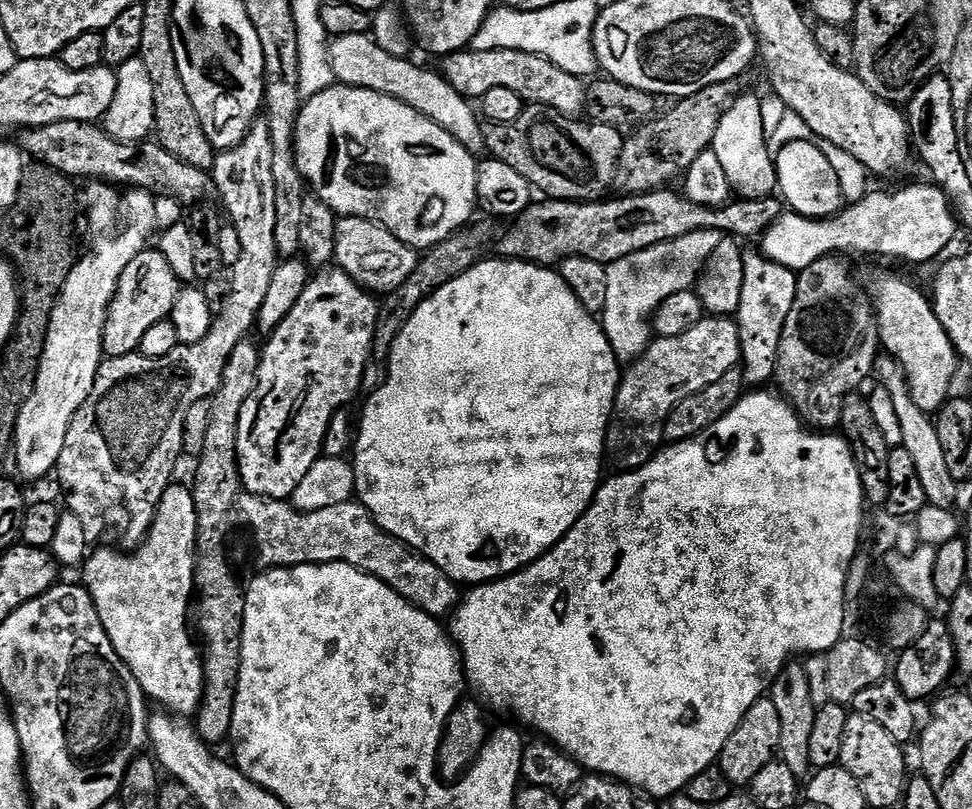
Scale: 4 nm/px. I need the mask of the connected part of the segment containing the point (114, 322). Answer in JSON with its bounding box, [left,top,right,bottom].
[104,250,182,357]

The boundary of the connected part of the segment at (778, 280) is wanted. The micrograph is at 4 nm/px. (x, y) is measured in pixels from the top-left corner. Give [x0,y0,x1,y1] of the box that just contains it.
[734,250,797,386]

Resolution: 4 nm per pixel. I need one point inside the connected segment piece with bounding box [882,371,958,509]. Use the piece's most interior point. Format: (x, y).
(920, 435)

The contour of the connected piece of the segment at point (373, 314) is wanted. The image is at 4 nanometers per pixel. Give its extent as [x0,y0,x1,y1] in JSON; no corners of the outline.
[238,270,382,501]

